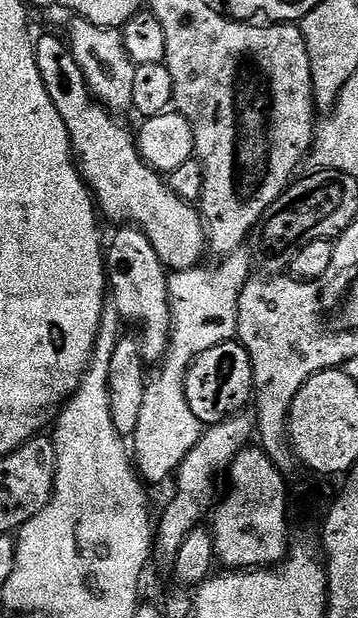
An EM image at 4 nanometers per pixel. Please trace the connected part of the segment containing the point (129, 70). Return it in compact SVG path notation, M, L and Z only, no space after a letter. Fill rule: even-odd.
M81 18L74 20L69 38L69 50L83 71L87 88L106 110L112 113L132 110L133 73L136 66L125 49L122 30L113 27L98 27Z

